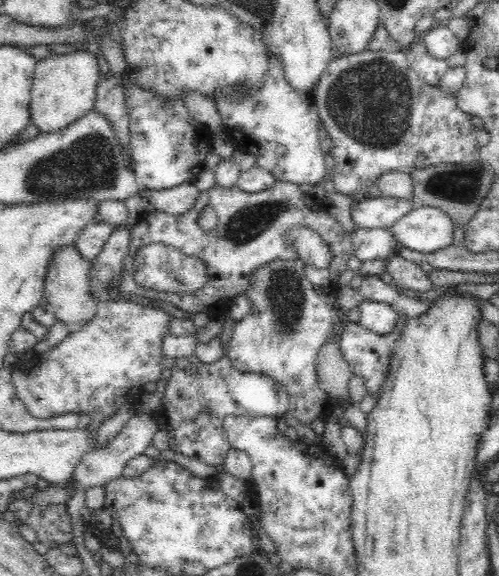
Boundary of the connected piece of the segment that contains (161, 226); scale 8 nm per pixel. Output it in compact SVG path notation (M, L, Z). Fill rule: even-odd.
M275 180L274 185L264 191L248 193L237 185L231 188L215 185L208 190L200 191L196 203L182 215L172 215L158 210L146 211L130 229L129 250L122 261L119 293L124 296L148 297L144 293L145 289L135 282L133 259L142 246L163 243L171 245L186 256L202 261L207 267L208 274L204 287L198 289L198 292L181 299L172 299L170 303L190 316L214 311L220 303L230 301L241 295L246 287L250 287L252 275L258 268L276 259L292 261L298 258L293 247L289 247L283 239L285 231L297 225L316 230L334 252L334 257L326 269L305 266L309 280L319 287L336 286L340 275L348 269L346 262L353 255L351 233L328 213L326 204L318 200L314 192L301 192L299 186L289 181ZM206 205L210 205L216 211L217 217L217 225L209 230L202 229L198 224L200 211Z

